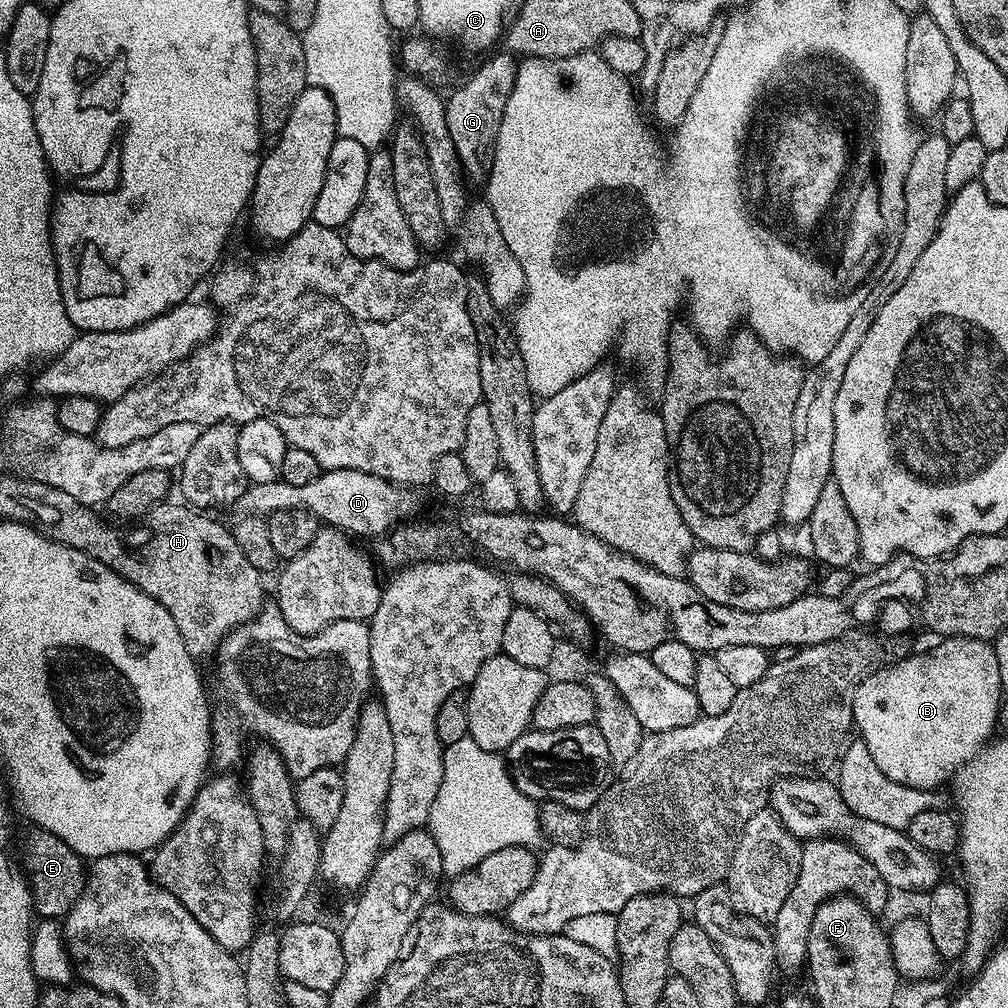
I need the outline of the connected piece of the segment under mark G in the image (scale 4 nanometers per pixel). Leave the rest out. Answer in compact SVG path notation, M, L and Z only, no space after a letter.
M506 50L488 59L466 82L456 89L445 101L447 126L454 141L455 152L463 175L471 182L483 183L493 164L498 132L502 126L502 115L505 114L514 82L517 81L519 61Z

